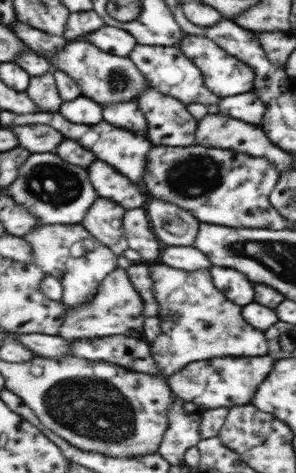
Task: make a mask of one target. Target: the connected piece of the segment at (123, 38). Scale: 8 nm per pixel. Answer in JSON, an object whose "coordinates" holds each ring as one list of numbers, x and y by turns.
{"coordinates":[[105,25,105,27,101,27,85,37,79,37,79,39,93,43,101,51,121,57,128,57,135,45,138,44,136,39,127,31,117,29,117,27,109,27,109,25]]}

